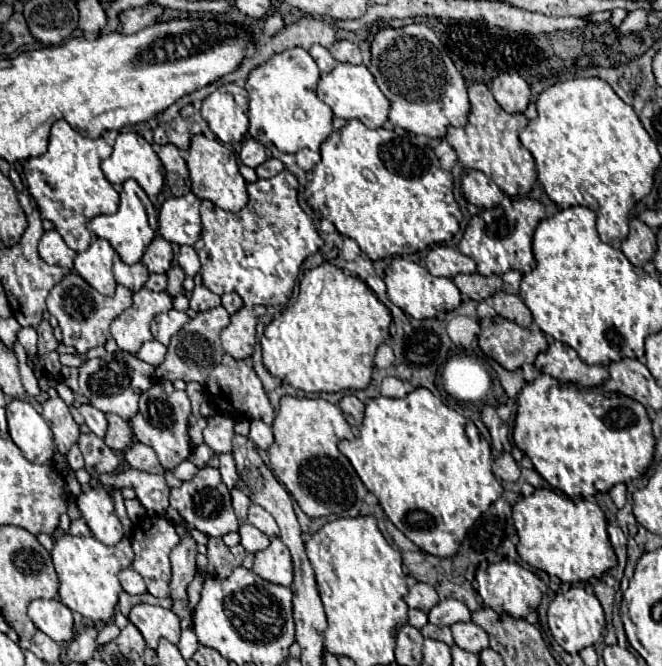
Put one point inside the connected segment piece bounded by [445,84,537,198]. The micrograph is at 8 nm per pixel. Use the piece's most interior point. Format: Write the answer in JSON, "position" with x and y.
{"position":[489,143]}

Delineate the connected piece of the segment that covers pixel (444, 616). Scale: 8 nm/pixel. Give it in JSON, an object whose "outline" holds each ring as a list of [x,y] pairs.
{"outline":[[[445,598],[429,610],[429,622],[435,626],[451,626],[455,622],[469,622],[469,620],[471,620],[469,608],[455,598]]]}

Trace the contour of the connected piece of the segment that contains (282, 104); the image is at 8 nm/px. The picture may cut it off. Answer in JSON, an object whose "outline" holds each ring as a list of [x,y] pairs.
{"outline":[[[303,48],[285,50],[251,70],[245,84],[249,92],[249,136],[263,144],[273,144],[283,154],[295,154],[301,148],[317,152],[323,140],[333,132],[333,112],[317,100],[315,94],[319,76],[321,72],[315,60]]]}

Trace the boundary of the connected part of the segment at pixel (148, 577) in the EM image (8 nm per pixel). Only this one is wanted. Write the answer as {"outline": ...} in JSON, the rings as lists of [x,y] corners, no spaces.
{"outline":[[[145,518],[141,524],[133,530],[133,552],[135,560],[131,568],[139,572],[147,584],[149,594],[155,598],[167,598],[169,596],[169,582],[171,582],[171,564],[169,564],[169,552],[179,544],[179,534],[175,532],[173,524],[167,518]]]}

